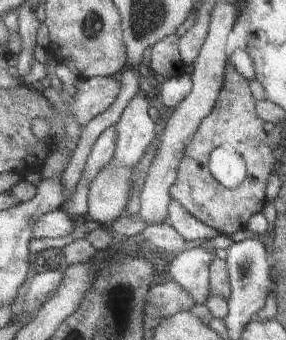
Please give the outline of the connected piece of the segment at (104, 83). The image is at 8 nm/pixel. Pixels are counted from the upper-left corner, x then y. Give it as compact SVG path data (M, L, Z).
M95 77L82 80L73 112L81 128L109 110L117 100L118 77Z

